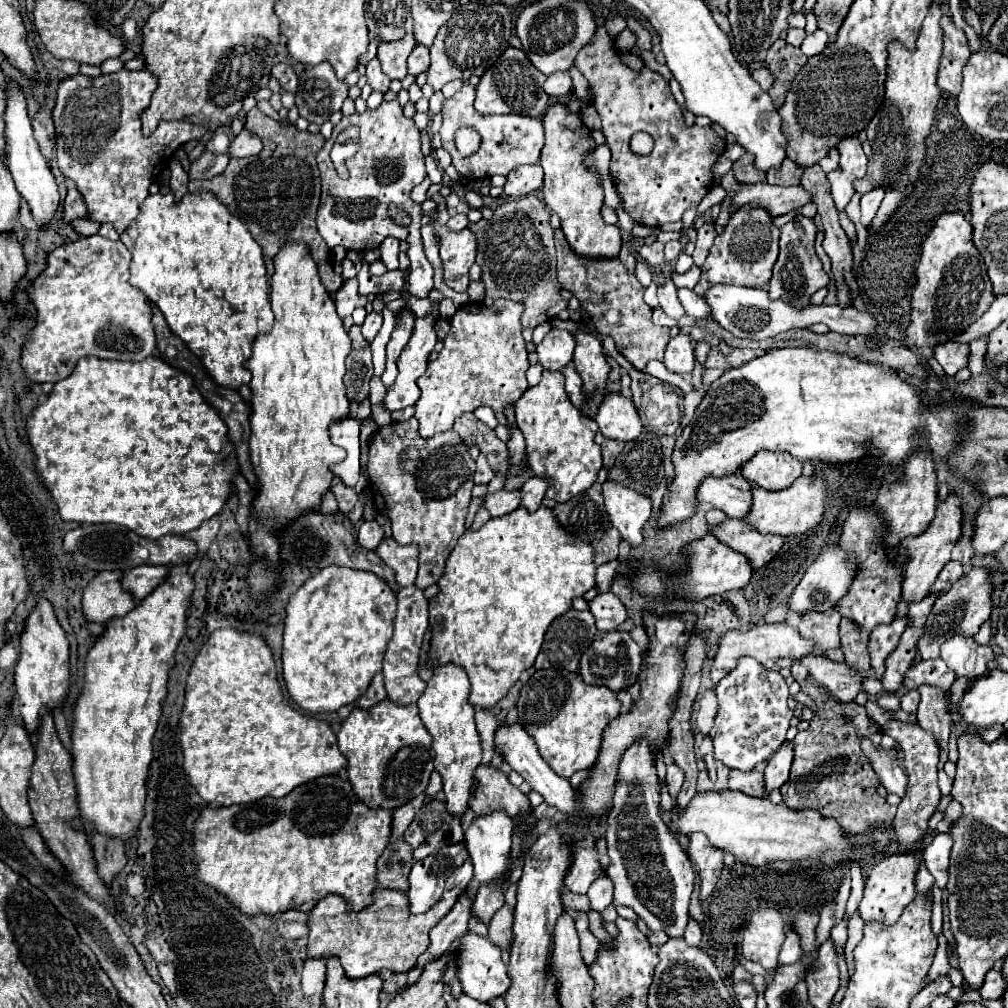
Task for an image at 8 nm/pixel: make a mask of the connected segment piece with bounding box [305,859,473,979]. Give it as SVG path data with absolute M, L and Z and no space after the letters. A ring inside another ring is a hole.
M467 859L445 883L445 891L441 901L431 907L431 911L423 915L411 915L407 911L407 895L395 889L377 887L373 891L373 903L359 913L351 913L351 921L341 921L339 911L351 911L339 895L327 895L321 899L313 911L309 913L307 925L313 929L307 937L305 955L307 959L313 957L339 957L341 967L349 979L361 979L371 973L379 973L379 969L391 969L395 973L407 973L415 967L417 957L425 953L429 943L429 929L447 915L447 911L455 905L459 895L465 891L467 883L473 877L473 863Z

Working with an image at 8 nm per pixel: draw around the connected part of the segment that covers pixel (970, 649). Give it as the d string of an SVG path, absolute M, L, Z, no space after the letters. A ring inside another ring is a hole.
M955 635L955 639L947 639L943 643L941 659L947 663L949 671L957 677L979 677L987 673L987 663L995 657L989 645L977 645L973 639L963 639L963 635Z

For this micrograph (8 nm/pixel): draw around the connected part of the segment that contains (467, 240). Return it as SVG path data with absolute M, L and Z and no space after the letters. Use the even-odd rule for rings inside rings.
M439 229L441 235L441 259L443 259L443 279L449 287L465 293L469 287L469 267L475 263L477 237L469 229L461 233Z

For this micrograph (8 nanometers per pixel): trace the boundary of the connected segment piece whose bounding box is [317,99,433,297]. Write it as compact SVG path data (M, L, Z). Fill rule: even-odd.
M383 101L377 109L367 109L363 115L351 115L343 117L343 121L333 127L333 135L329 141L325 141L323 149L317 155L319 171L321 171L321 205L317 211L317 231L325 239L325 243L333 249L337 245L353 251L367 251L371 247L379 247L379 243L391 235L397 239L407 241L409 247L406 251L410 260L409 265L409 293L415 297L427 297L427 293L433 287L433 267L425 257L423 243L421 243L421 207L411 199L411 189L419 185L427 173L425 173L425 157L421 153L421 141L419 131L413 123L413 119L407 119L403 115L403 109L399 103ZM355 123L361 129L363 147L361 151L347 161L349 179L343 181L329 157L329 151L335 143L335 137L349 125ZM389 205L397 205L403 209L413 221L411 225L403 227L395 223L389 217Z

